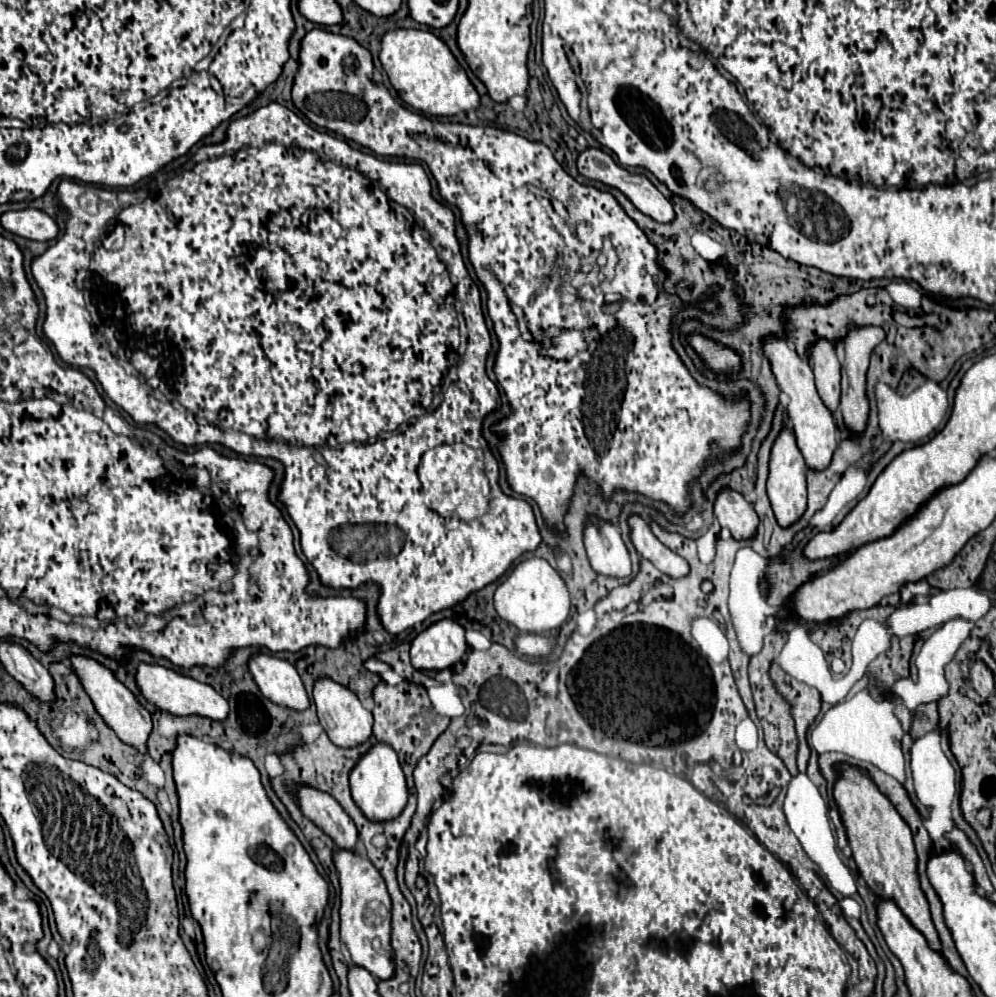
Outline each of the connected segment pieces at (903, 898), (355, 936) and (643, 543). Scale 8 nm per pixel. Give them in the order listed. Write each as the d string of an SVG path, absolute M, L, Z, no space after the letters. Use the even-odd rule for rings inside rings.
M840 765L840 779L834 785L834 799L840 809L842 825L846 827L852 857L866 885L880 899L890 899L898 903L898 909L918 931L922 931L930 947L942 953L942 947L938 947L938 935L934 935L930 905L926 903L926 895L922 895L922 887L918 883L918 857L906 821L878 791L876 783L868 777L868 773L850 765Z
M336 849L334 863L340 873L340 935L342 943L348 947L352 963L370 971L378 981L388 981L394 977L394 949L390 945L390 923L392 923L392 901L386 891L384 879L378 869L362 855Z
M634 515L630 517L630 527L632 527L632 543L636 547L636 551L648 559L654 567L658 567L662 573L666 573L668 577L672 579L680 579L680 577L686 577L690 573L690 565L686 559L682 559L680 555L676 555L674 551L670 551L666 545L662 545L650 525Z

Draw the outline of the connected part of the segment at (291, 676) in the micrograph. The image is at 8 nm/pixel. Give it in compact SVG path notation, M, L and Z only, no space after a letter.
M256 655L250 661L250 673L262 695L266 695L272 703L294 711L304 711L310 707L302 679L288 661L272 655Z

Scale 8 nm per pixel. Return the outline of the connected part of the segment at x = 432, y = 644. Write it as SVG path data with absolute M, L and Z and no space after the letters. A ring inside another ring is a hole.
M442 619L430 625L412 641L410 657L416 669L442 671L458 665L466 651L468 643L464 629L452 619Z

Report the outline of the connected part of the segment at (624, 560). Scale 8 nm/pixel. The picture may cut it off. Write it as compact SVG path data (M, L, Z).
M590 521L584 531L584 545L590 565L596 573L606 577L630 577L632 563L628 549L614 525Z

